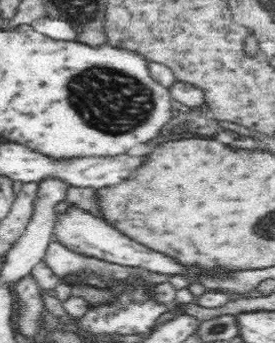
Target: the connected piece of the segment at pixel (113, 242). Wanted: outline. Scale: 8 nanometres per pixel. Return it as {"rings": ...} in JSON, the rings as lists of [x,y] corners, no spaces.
{"rings":[[[69,208],[67,212],[60,214],[57,221],[54,224],[54,239],[57,239],[64,246],[67,246],[70,250],[74,250],[76,253],[83,253],[84,255],[96,257],[97,259],[105,259],[109,263],[116,263],[119,265],[125,265],[125,267],[137,267],[137,269],[145,269],[146,273],[159,274],[164,276],[183,276],[187,278],[189,283],[204,283],[205,280],[213,280],[218,282],[230,282],[235,276],[239,277],[243,272],[241,269],[223,269],[223,267],[213,267],[213,269],[199,269],[197,265],[181,265],[179,261],[167,257],[167,255],[161,255],[161,253],[153,253],[151,249],[147,249],[145,245],[137,243],[137,241],[131,241],[127,235],[115,231],[113,227],[105,225],[101,219],[97,219],[90,216],[89,213]]]}

